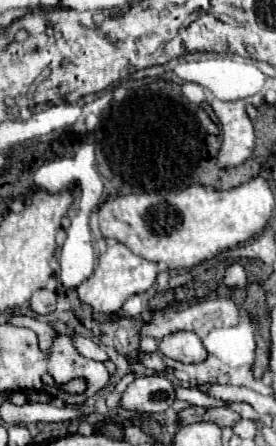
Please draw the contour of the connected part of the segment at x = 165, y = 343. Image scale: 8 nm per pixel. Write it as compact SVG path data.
M174 332L170 336L164 336L158 340L158 350L172 360L192 364L202 362L206 358L206 350L202 346L202 340L194 332Z

